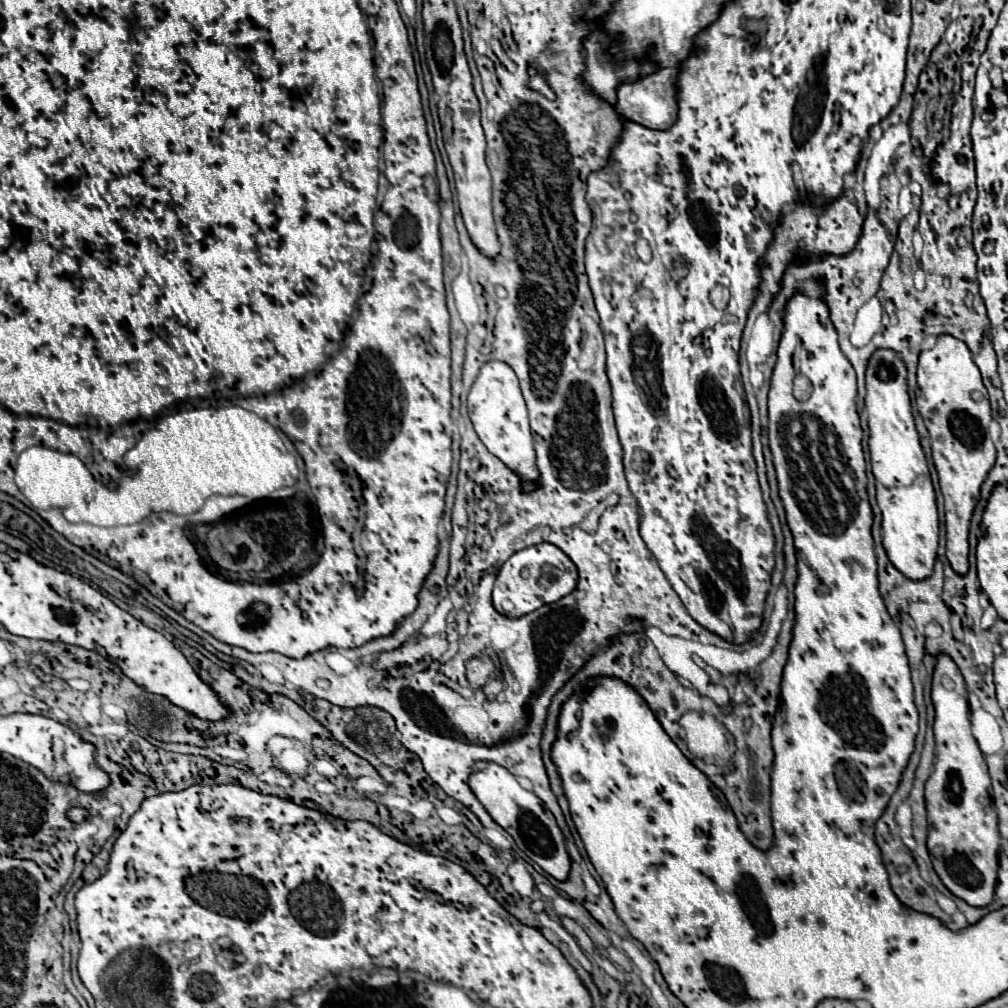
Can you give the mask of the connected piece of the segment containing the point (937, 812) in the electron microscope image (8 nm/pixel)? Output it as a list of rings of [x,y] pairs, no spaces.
[[[948,654],[936,656],[932,676],[932,702],[936,708],[936,764],[926,780],[928,852],[944,886],[970,906],[988,906],[998,880],[998,816],[988,794],[990,776],[984,756],[970,730],[968,690],[962,672]]]

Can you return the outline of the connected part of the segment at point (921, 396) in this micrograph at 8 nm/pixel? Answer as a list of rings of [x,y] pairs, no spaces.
[[[950,334],[938,336],[934,348],[920,352],[917,385],[916,406],[930,432],[932,458],[946,502],[946,556],[958,574],[966,574],[970,518],[980,500],[980,486],[996,460],[988,432],[992,420],[988,392],[968,346]]]

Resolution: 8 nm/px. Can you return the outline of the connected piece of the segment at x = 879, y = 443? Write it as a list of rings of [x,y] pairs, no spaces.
[[[878,348],[866,368],[866,412],[868,412],[868,428],[870,428],[870,462],[872,472],[876,476],[876,500],[882,510],[882,540],[886,546],[886,554],[890,562],[908,578],[924,580],[934,570],[939,546],[939,515],[934,500],[934,486],[930,480],[927,456],[920,443],[920,436],[915,426],[915,419],[910,408],[908,384],[906,384],[906,364],[902,358],[890,348]]]

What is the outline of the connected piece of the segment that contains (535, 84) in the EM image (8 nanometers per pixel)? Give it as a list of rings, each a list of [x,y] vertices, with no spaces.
[[[530,70],[530,88],[538,90],[540,94],[546,94],[546,98],[554,98],[554,92],[550,90],[550,86],[546,86],[546,80],[536,70]]]

